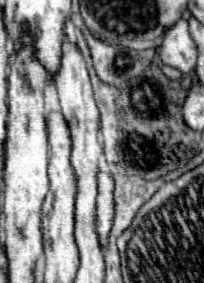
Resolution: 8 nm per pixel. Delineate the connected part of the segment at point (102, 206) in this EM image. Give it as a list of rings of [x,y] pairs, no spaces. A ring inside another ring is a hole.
[[[99,173],[99,197],[97,197],[97,231],[101,243],[107,241],[113,223],[113,179],[107,173]]]

